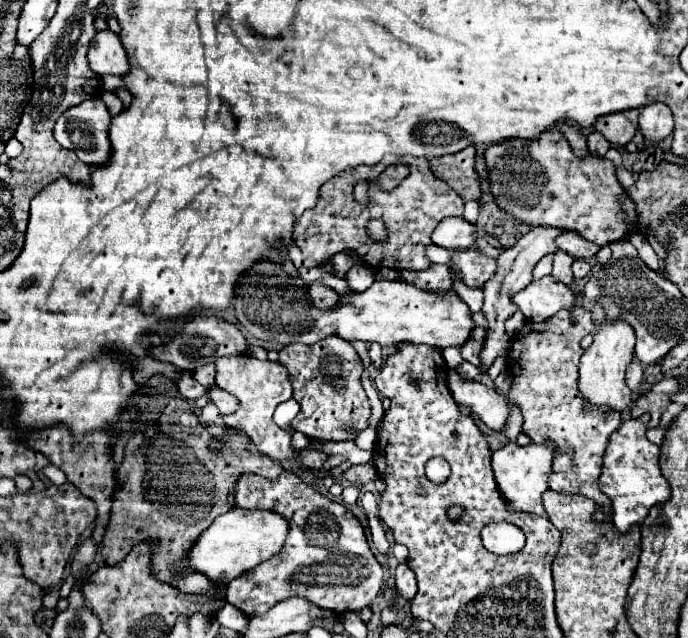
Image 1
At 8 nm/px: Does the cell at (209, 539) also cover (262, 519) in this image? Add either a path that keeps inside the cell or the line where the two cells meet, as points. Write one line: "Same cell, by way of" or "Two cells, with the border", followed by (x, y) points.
Same cell, by way of (235, 536)

